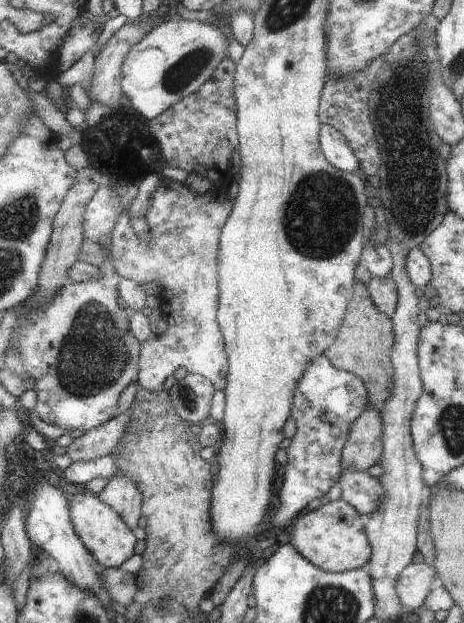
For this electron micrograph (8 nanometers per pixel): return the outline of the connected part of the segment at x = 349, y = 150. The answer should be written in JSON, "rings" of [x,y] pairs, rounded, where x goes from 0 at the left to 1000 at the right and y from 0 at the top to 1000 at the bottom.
{"rings":[[[707,199],[692,204],[692,234],[703,255],[720,268],[754,278],[778,278],[778,257],[754,233],[752,223],[728,207]]]}

